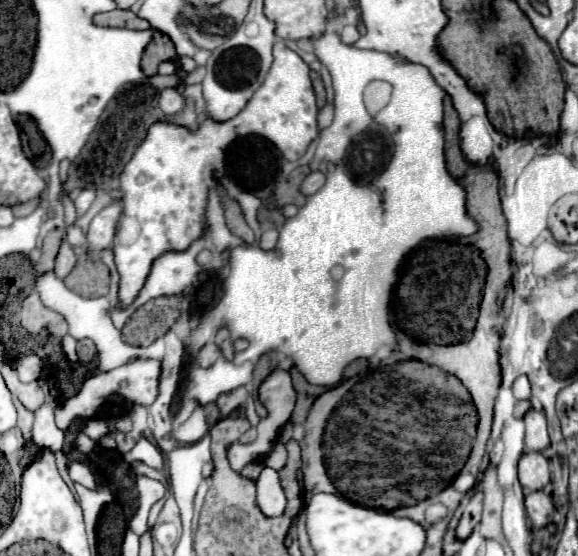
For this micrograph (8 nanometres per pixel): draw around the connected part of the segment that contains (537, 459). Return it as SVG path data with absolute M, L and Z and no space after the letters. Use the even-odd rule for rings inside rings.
M536 451L524 453L520 457L520 463L518 463L518 477L520 477L522 487L528 487L532 491L544 489L550 481L548 459Z

